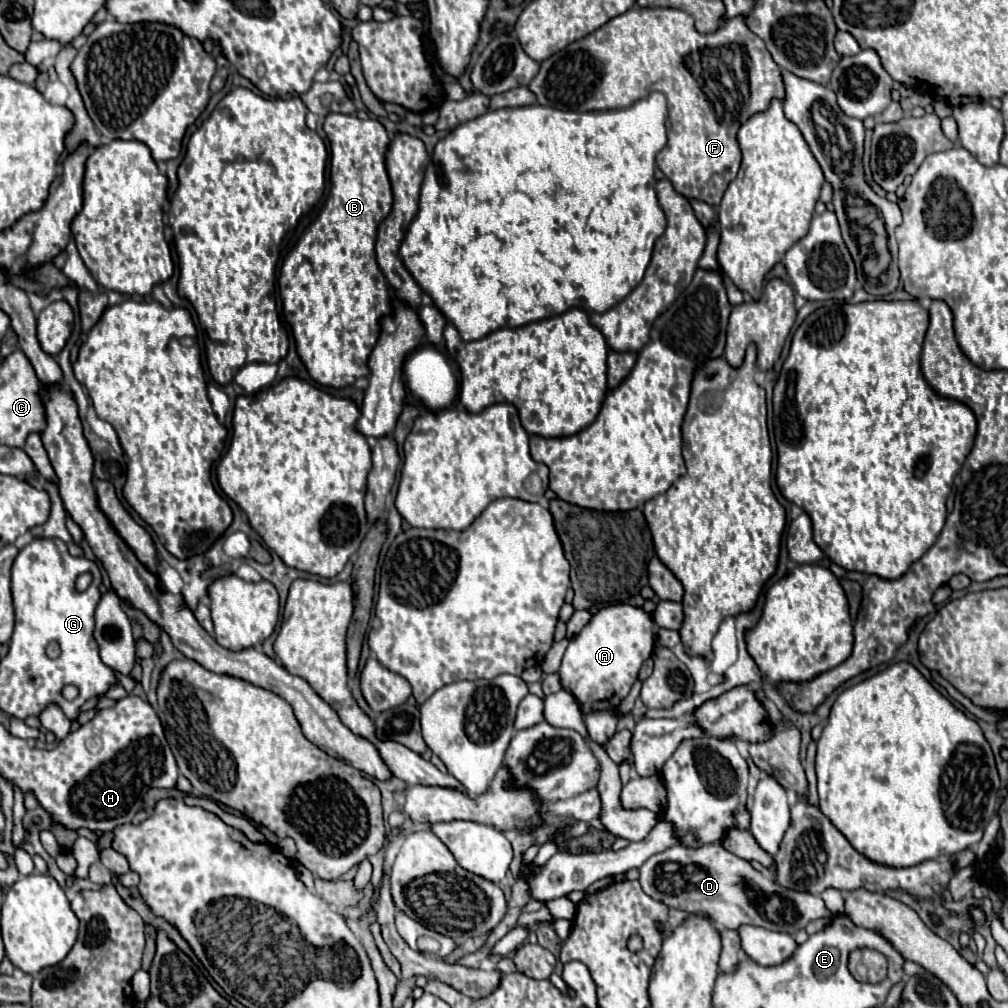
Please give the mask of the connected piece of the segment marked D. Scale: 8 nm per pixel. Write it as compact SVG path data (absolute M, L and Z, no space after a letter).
M678 844L670 846L668 850L650 856L640 866L640 884L650 898L666 904L668 908L706 916L716 928L726 926L736 930L742 924L754 924L794 934L808 922L832 914L818 894L780 886L770 874L754 870L748 860L728 852L722 844L702 846L698 850L686 850Z

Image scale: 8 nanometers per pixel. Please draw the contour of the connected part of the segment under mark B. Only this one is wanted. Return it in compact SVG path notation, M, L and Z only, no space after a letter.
M328 114L324 132L330 140L330 196L318 218L304 230L294 250L286 256L280 268L278 288L284 318L292 326L298 356L310 378L322 386L344 388L368 376L366 362L380 334L380 318L392 312L388 282L378 268L374 252L378 224L392 206L392 190L384 166L384 150L390 138L378 120L360 120L355 114Z

